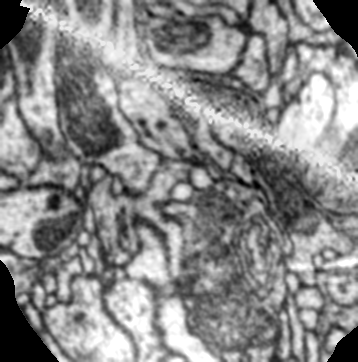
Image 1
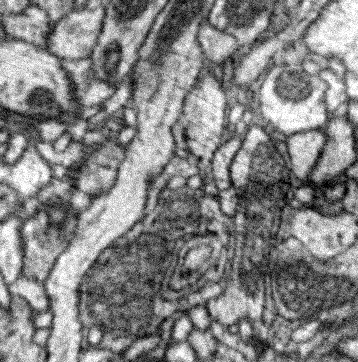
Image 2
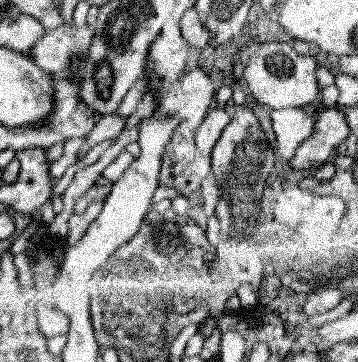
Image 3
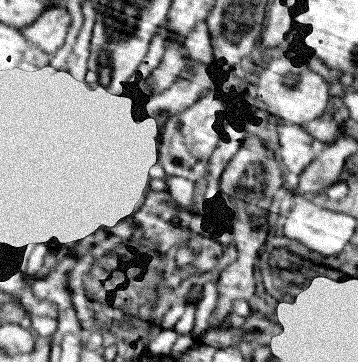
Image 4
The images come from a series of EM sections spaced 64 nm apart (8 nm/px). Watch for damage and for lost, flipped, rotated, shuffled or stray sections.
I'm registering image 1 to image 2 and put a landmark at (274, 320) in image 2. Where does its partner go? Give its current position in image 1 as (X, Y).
(343, 224)

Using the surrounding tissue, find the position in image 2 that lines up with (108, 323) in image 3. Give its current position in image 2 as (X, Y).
(93, 302)

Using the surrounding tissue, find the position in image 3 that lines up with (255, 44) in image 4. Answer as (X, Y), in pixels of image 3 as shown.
(241, 27)

